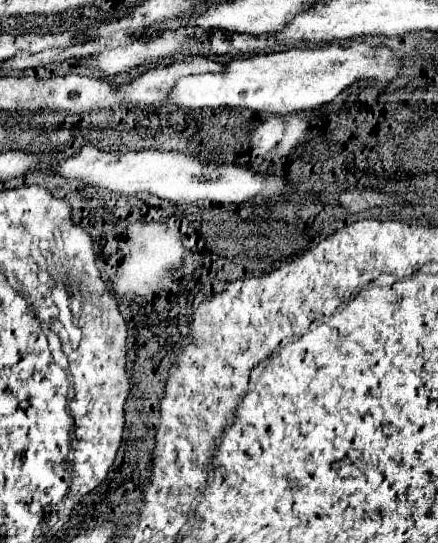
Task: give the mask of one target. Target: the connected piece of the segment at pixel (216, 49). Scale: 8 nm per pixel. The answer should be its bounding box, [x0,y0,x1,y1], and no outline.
[211,30,233,56]

